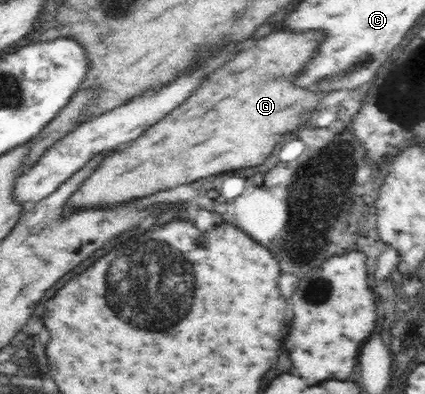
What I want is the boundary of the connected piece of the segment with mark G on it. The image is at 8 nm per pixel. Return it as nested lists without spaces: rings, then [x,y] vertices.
[[[273,31],[261,39],[245,42],[239,53],[207,77],[183,104],[147,128],[137,139],[104,155],[102,163],[80,185],[71,205],[115,205],[115,201],[135,201],[135,197],[149,197],[157,191],[167,191],[223,171],[261,165],[273,153],[275,145],[285,141],[283,137],[287,133],[303,125],[299,122],[303,121],[303,115],[325,99],[293,84],[295,73],[313,57],[321,41],[323,34],[319,31]]]

